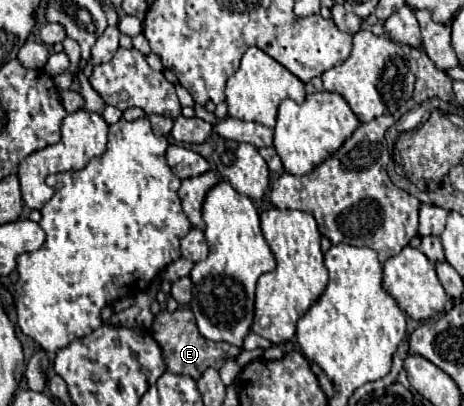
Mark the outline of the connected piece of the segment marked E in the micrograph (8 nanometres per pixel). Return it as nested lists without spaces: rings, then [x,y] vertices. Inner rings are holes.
[[[178,307],[174,313],[160,311],[154,317],[150,333],[162,347],[162,355],[168,365],[168,371],[178,373],[178,375],[188,375],[192,379],[198,379],[208,367],[220,369],[224,365],[224,361],[236,359],[240,355],[240,349],[236,345],[228,345],[224,341],[216,343],[216,341],[208,341],[206,337],[202,337],[196,327],[196,317],[188,307]]]

